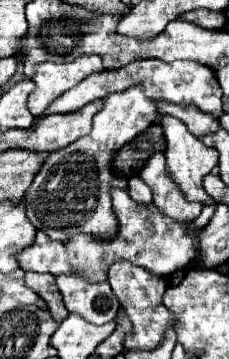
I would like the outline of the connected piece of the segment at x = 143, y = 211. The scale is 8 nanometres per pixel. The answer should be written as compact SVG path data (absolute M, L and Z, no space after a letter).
M113 189L113 209L119 219L119 233L113 241L101 243L99 239L87 235L75 235L67 245L51 241L43 231L37 231L37 237L31 247L19 251L17 261L23 271L65 275L71 269L79 269L91 283L101 283L107 279L107 269L115 261L129 261L133 265L149 269L157 277L169 277L171 273L185 269L187 263L197 255L195 233L187 235L187 223L175 223L173 219L161 215L153 203L135 203L127 191Z

